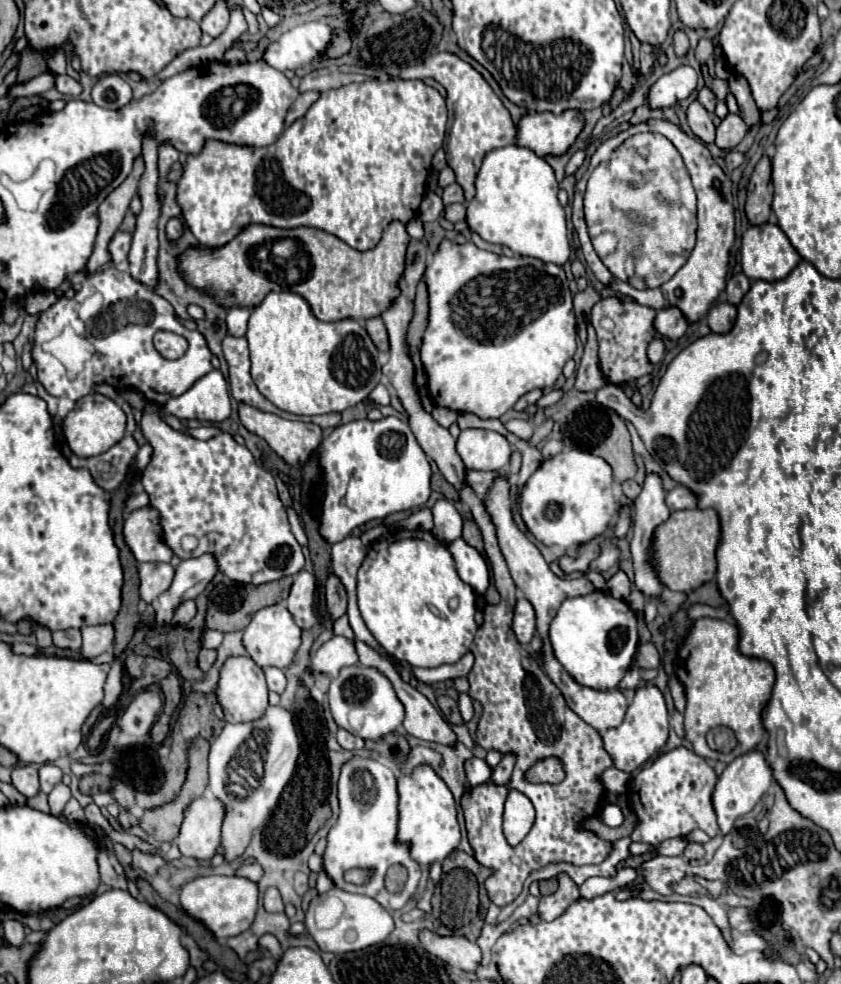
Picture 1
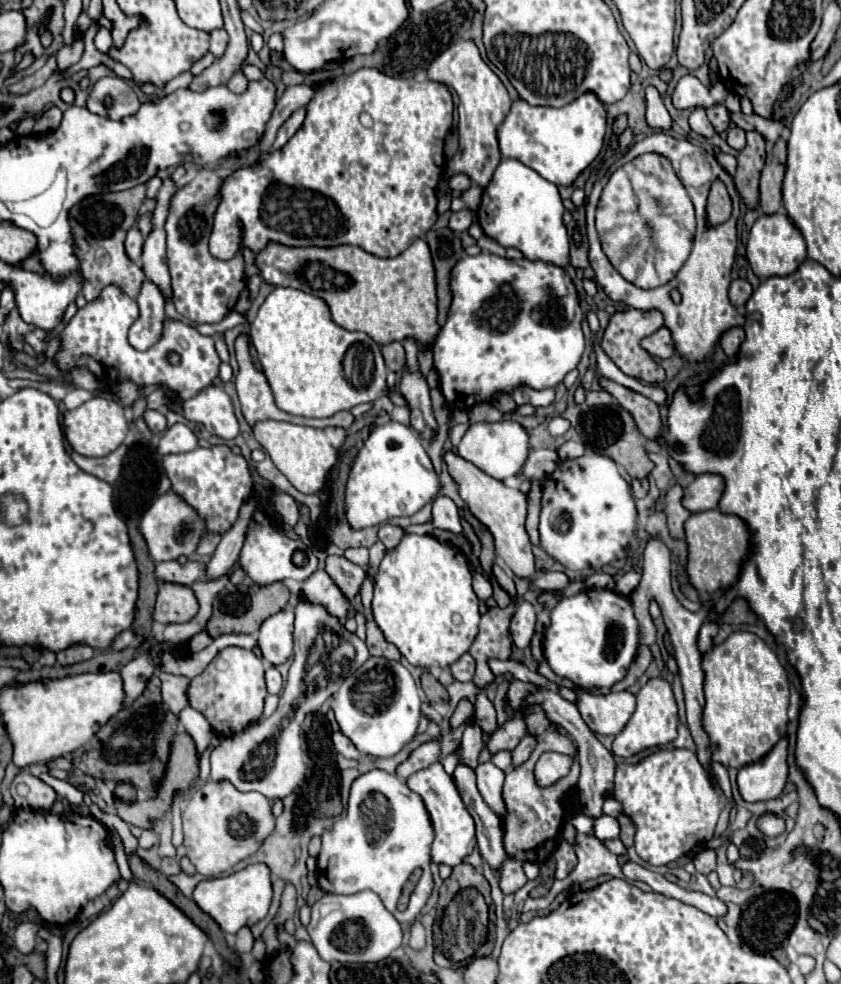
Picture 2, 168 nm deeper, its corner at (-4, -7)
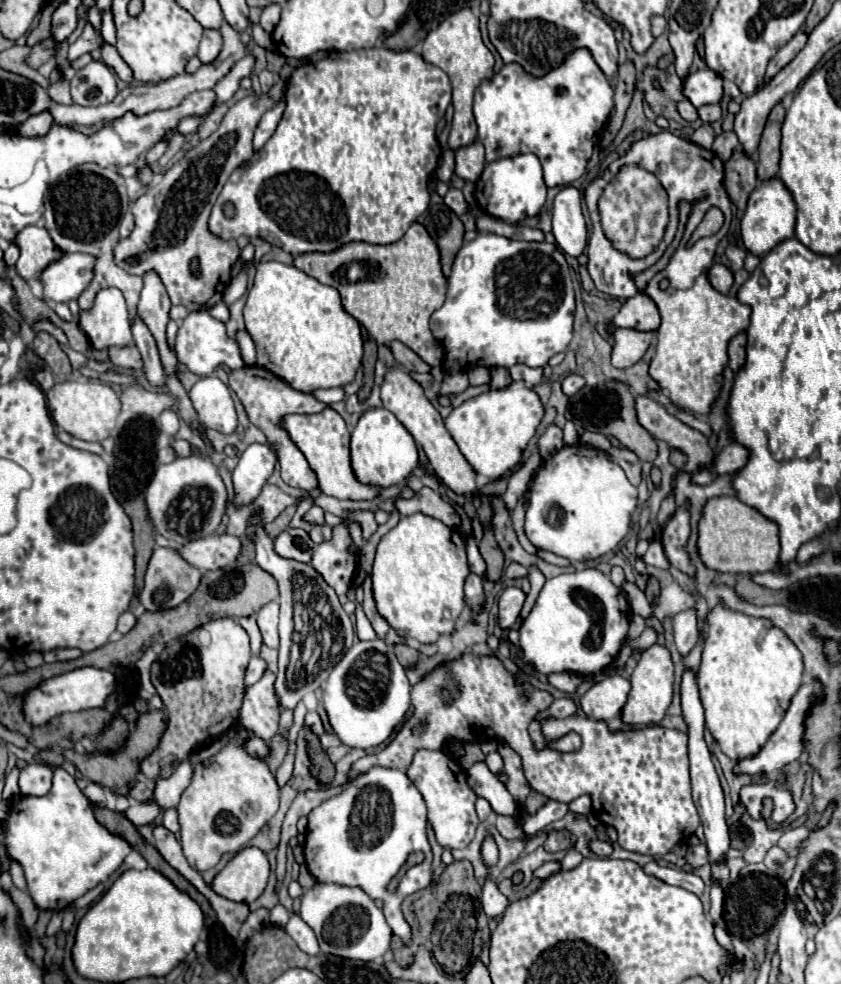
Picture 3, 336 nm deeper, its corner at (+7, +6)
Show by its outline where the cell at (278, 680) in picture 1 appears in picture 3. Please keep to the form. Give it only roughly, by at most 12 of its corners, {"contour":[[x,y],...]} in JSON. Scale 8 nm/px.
{"contour":[[252,655],[246,685],[254,685],[266,673],[266,661]]}

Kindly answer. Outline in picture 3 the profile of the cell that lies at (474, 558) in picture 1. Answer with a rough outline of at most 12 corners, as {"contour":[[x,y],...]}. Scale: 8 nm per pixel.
{"contour":[[476,573],[466,577],[464,595],[476,613],[484,603],[482,579]]}

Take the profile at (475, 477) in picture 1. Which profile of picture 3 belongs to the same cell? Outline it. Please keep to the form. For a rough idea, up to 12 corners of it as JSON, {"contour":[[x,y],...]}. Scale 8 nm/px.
{"contour":[[382,407],[352,431],[364,485],[402,485],[418,467],[412,435]]}

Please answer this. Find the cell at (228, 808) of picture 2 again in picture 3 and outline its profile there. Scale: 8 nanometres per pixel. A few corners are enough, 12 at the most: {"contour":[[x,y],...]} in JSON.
{"contour":[[240,739],[194,765],[176,807],[196,871],[278,811],[268,763]]}

